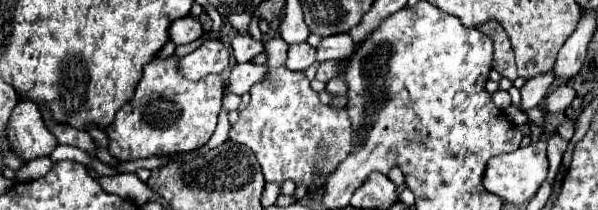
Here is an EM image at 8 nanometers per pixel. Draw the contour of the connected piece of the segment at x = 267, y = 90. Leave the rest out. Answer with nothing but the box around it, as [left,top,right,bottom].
[230,66,352,192]

